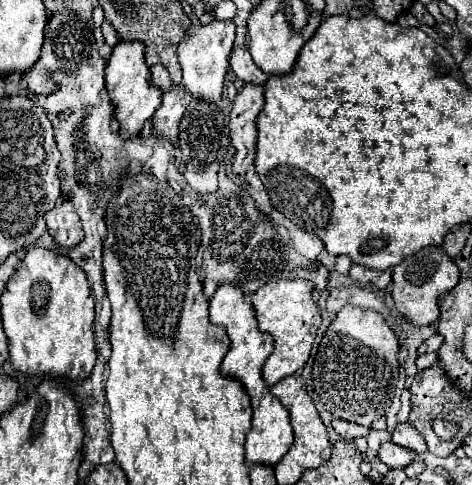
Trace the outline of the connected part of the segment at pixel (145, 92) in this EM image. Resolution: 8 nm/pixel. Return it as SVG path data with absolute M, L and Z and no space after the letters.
M120 40L114 46L112 56L106 64L106 92L114 104L114 118L120 126L120 132L128 138L138 136L144 122L150 120L162 104L162 92L150 82L150 68L144 62L144 46L128 40Z

